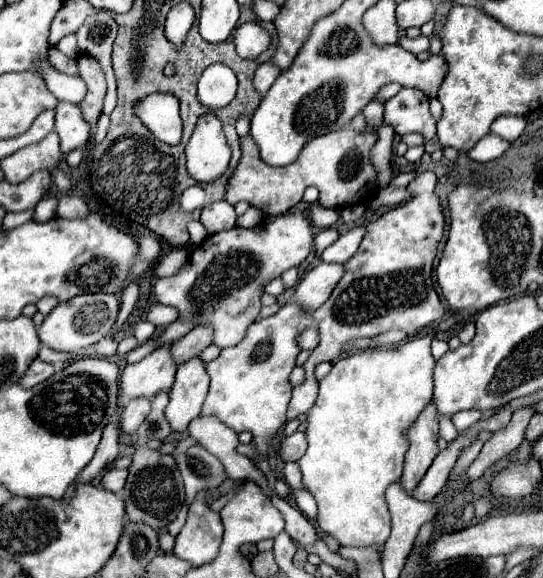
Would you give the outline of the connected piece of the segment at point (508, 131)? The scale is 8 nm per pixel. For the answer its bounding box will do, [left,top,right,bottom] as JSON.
[491,116,525,142]

